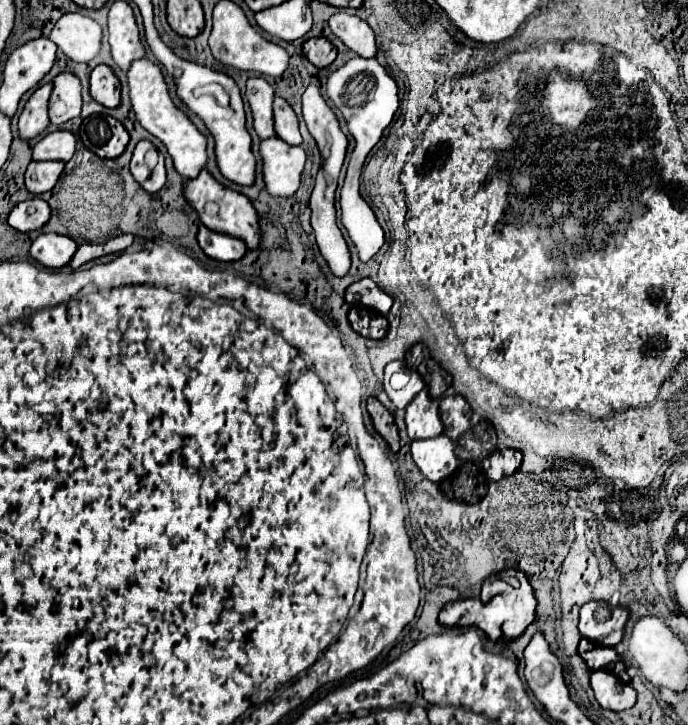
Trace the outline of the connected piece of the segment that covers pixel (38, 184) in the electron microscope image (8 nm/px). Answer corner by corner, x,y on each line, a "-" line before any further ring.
32,161
26,171
26,189
34,195
50,191
56,185
62,169
64,169
64,163
58,163
58,161
46,161
46,163

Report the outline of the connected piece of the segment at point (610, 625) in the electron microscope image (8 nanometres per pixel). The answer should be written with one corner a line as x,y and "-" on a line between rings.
590,601
580,609
578,631
588,641
614,647
622,639
624,623
628,621
628,611
624,607
610,607
606,621
596,619
596,611
598,611
598,601

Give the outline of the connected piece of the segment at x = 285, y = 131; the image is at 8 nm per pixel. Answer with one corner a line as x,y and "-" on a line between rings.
282,97
274,99
274,131
288,145
302,143
302,137
298,131
298,119
296,119
292,107

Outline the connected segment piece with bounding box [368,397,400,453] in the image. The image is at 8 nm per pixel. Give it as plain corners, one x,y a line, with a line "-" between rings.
368,397
368,413
372,417
376,431
386,439
390,451
396,453
400,449
400,445
398,445
398,429
394,425
392,413
376,397

